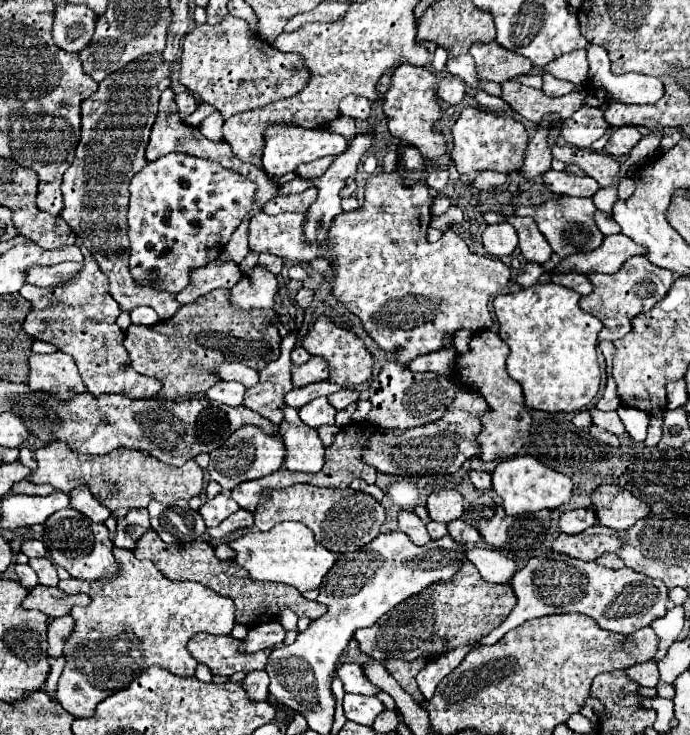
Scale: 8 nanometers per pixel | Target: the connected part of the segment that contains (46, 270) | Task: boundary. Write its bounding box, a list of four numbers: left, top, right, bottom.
[27,263,83,287]

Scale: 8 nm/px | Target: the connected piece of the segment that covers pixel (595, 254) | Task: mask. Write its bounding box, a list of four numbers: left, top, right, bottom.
[555,235,645,273]

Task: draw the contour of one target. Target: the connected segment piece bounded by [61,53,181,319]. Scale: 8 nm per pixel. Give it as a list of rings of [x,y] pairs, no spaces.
[[[161,53],[157,55],[143,55],[141,59],[135,59],[135,63],[127,63],[121,71],[115,71],[113,75],[105,77],[99,83],[99,89],[81,103],[81,141],[77,145],[75,161],[63,175],[63,203],[65,209],[61,217],[69,223],[77,239],[89,247],[91,255],[99,263],[101,271],[109,277],[111,289],[109,293],[119,303],[119,307],[127,313],[141,305],[153,307],[161,319],[169,319],[177,313],[181,303],[175,299],[175,295],[157,291],[151,287],[137,287],[131,273],[129,273],[129,237],[127,237],[127,203],[129,203],[129,181],[135,173],[139,173],[145,165],[145,147],[149,143],[149,131],[157,117],[157,105],[161,93],[171,85],[171,67],[163,59]]]

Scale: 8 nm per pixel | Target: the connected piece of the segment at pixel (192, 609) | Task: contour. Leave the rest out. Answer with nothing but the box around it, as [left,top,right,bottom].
[57,549,235,719]

